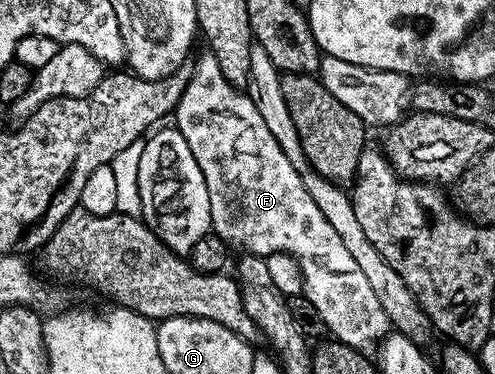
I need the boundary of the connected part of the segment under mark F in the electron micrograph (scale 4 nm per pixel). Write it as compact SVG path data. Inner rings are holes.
M200 55L196 63L194 79L186 85L175 109L174 126L186 137L194 161L206 177L211 230L250 255L294 256L304 278L303 294L322 313L329 332L347 347L375 348L389 334L390 324L361 266L311 200L302 177L266 129L251 95L226 81L215 55Z

